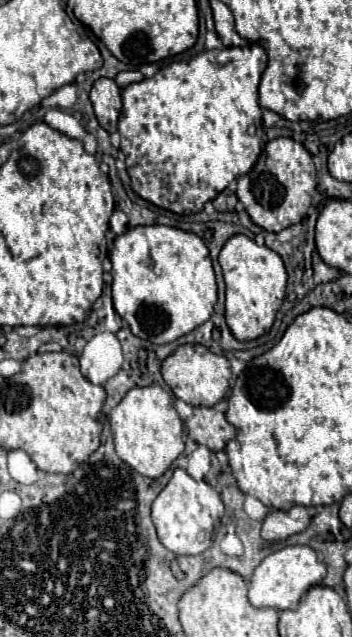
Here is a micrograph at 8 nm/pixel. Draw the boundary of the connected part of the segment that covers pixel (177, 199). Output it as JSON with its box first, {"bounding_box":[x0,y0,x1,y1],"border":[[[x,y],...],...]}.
{"bounding_box":[119,44,267,216],"border":[[[259,44],[205,50],[189,62],[173,62],[161,68],[155,76],[123,88],[119,134],[133,192],[159,208],[189,216],[201,212],[203,204],[211,202],[235,178],[247,174],[257,164],[263,142],[257,88],[265,66],[267,54]]]}

